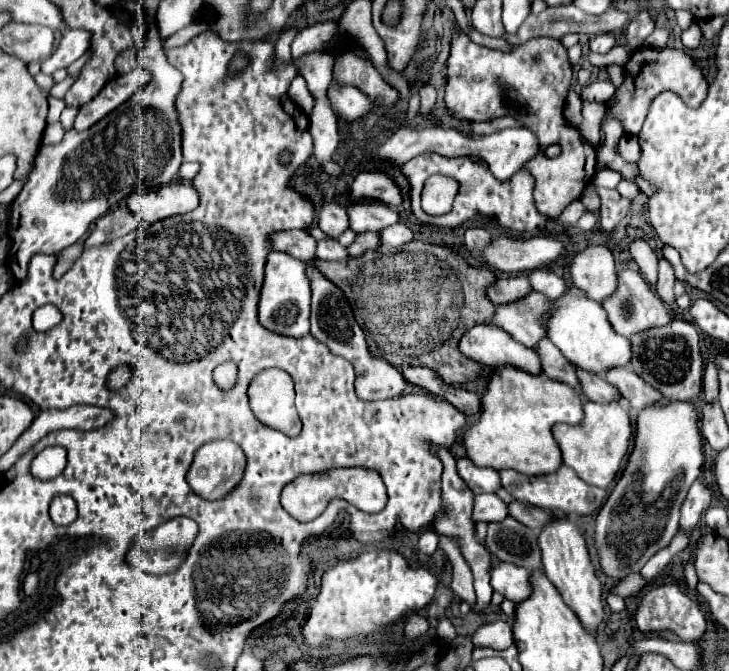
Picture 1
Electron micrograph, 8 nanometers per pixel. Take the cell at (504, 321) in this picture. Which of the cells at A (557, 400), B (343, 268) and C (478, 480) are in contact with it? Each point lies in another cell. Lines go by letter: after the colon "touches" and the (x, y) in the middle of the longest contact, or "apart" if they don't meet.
A: apart
B: touches (492, 314)
C: apart

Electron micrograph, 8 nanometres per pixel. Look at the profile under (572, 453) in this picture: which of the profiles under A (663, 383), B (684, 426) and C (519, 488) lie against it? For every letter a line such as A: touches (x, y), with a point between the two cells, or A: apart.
A: apart
B: touches (628, 454)
C: touches (582, 479)

